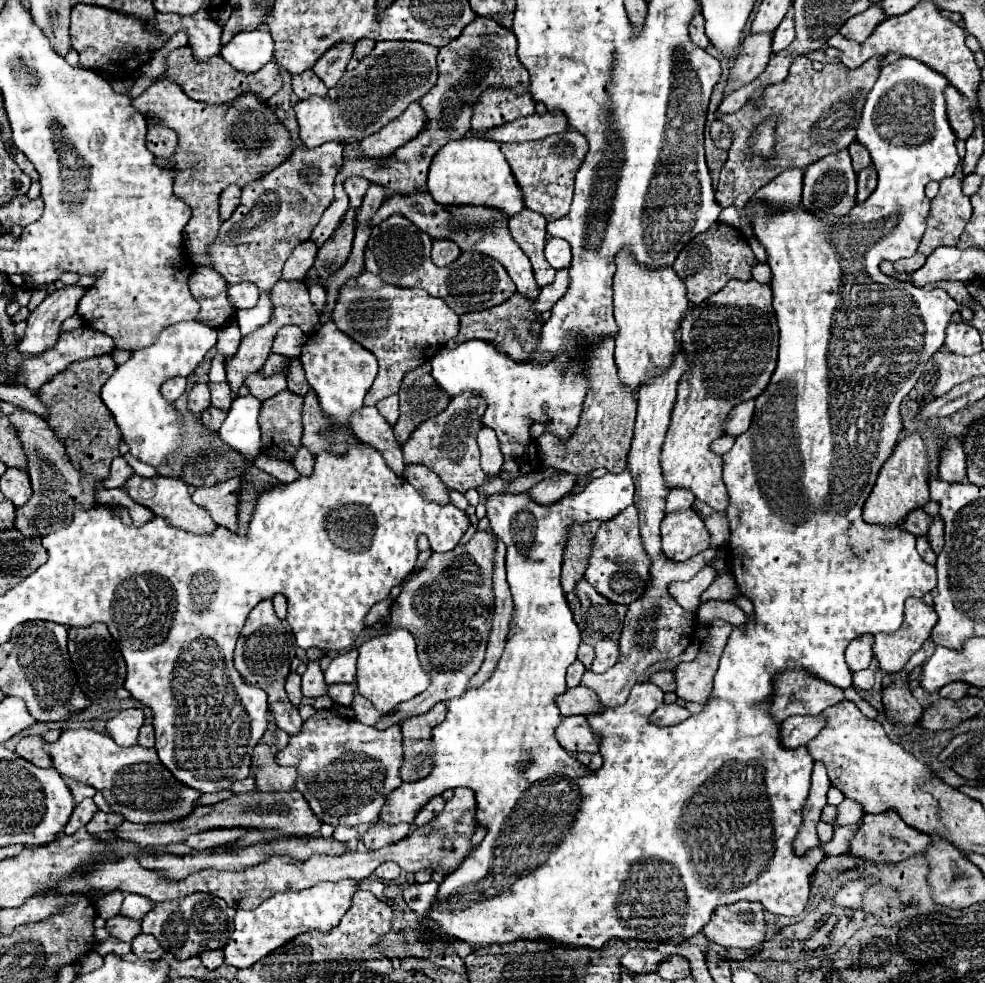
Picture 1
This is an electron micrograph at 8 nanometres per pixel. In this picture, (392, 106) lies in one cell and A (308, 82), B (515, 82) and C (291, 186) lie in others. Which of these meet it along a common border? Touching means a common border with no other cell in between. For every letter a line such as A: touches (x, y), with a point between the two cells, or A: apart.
A: touches (315, 95)
B: touches (437, 74)
C: touches (324, 143)

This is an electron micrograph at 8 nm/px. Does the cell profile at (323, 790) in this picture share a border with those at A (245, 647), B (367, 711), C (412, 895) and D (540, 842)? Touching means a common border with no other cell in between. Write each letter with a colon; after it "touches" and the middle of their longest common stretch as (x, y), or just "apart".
A: touches (299, 730)
B: touches (363, 723)
C: apart
D: touches (386, 801)

